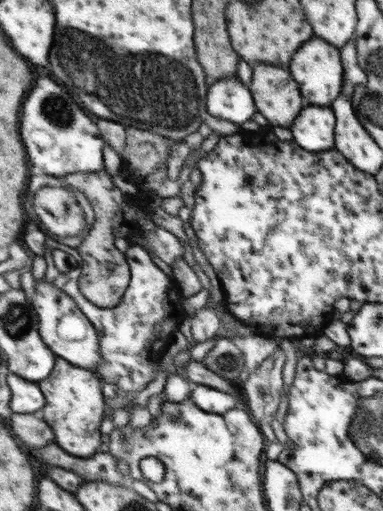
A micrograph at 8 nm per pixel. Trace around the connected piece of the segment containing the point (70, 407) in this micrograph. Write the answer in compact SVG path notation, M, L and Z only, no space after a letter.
M57 357L51 374L39 381L44 396L49 396L49 408L45 408L45 422L55 432L55 442L65 448L65 452L73 452L73 456L90 458L101 445L101 420L103 420L103 392L99 378L89 369L79 368L64 358Z

